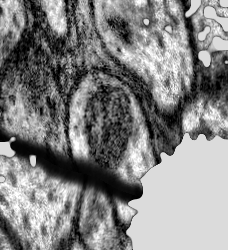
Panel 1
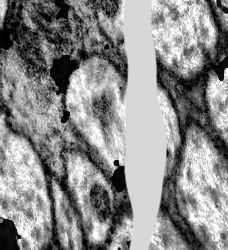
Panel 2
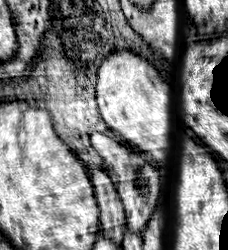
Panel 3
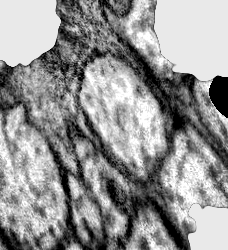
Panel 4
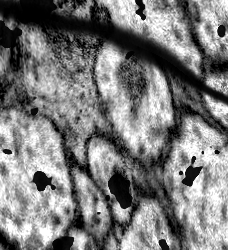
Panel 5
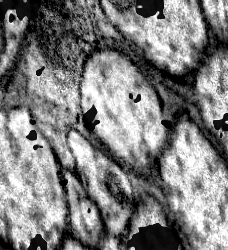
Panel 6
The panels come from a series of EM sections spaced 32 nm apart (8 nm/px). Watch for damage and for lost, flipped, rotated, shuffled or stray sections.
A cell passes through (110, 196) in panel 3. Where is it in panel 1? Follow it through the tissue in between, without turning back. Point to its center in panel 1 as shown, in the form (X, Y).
(95, 223)

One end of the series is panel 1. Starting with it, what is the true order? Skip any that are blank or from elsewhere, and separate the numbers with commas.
1, 5, 2, 4, 6, 3

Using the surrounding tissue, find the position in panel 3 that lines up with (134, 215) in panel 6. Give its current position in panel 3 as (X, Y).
(153, 217)

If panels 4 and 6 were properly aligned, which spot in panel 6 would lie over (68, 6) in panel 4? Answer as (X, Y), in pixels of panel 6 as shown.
(68, 1)

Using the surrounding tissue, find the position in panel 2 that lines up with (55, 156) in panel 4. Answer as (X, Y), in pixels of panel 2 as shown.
(41, 161)

